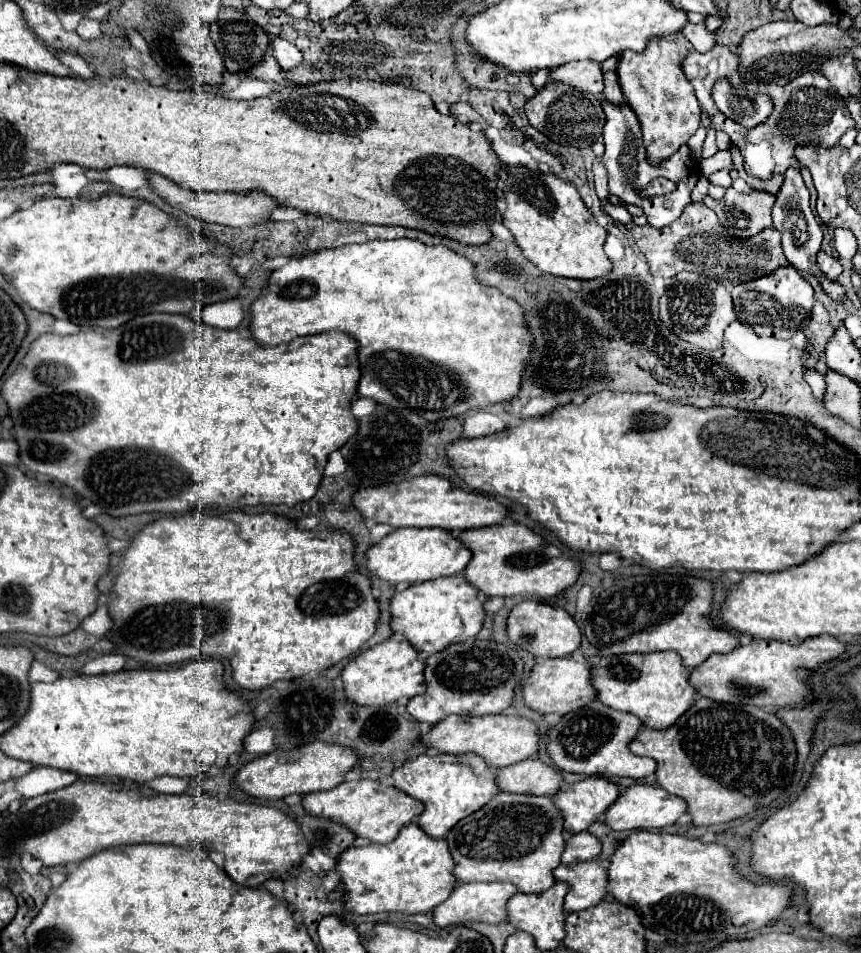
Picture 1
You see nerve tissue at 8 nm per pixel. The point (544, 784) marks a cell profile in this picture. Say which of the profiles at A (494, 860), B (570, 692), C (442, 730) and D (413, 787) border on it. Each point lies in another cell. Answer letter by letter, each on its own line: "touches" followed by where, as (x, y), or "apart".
A: touches (525, 793)
B: apart
C: touches (517, 762)
D: touches (495, 780)

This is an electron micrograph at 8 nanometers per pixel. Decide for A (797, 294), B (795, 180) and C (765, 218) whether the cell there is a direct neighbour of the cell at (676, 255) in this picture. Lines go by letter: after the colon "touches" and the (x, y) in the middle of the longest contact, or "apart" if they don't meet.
A: touches (759, 277)
B: touches (780, 244)
C: touches (725, 230)

